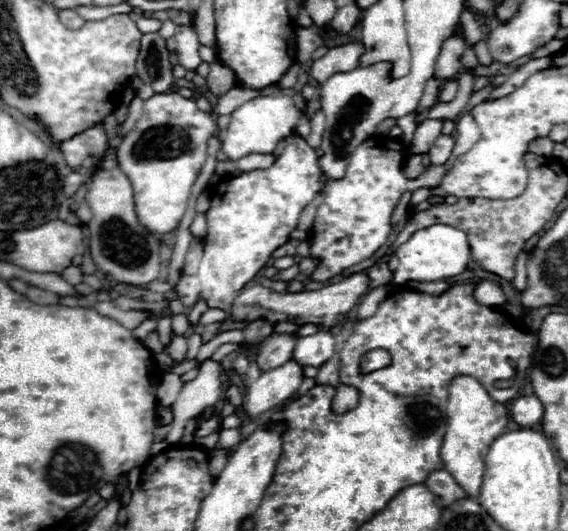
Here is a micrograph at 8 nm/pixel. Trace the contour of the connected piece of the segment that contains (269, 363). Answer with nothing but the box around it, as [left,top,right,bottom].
[257,334,295,372]

